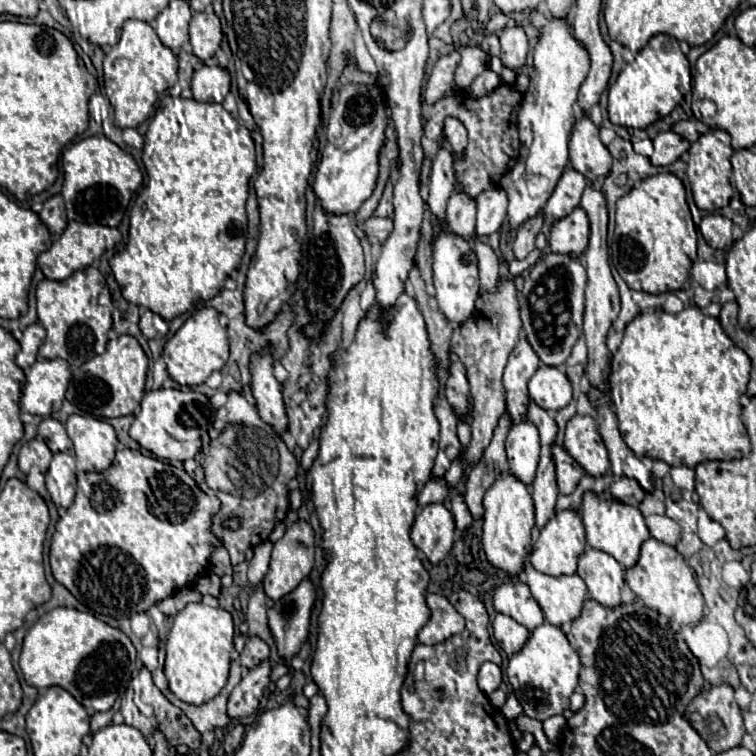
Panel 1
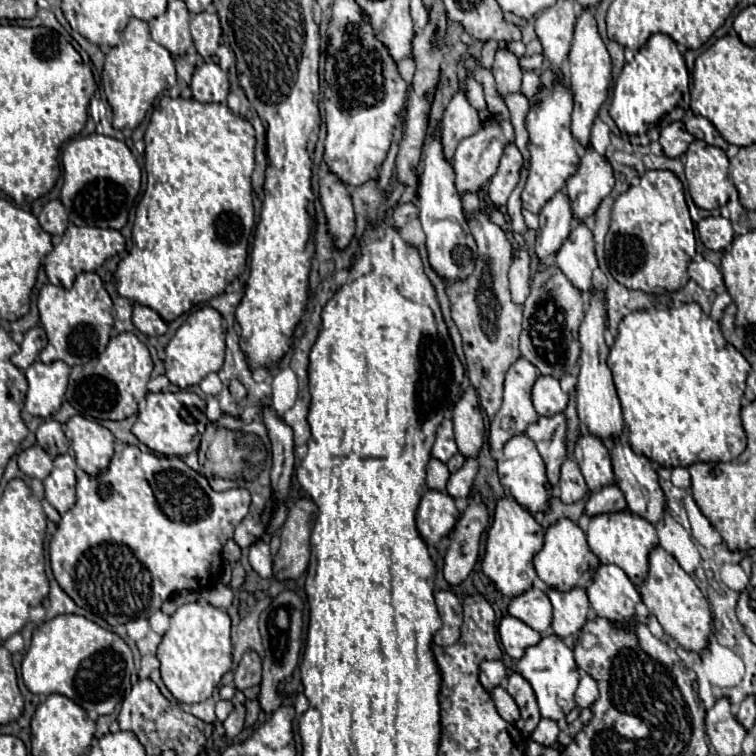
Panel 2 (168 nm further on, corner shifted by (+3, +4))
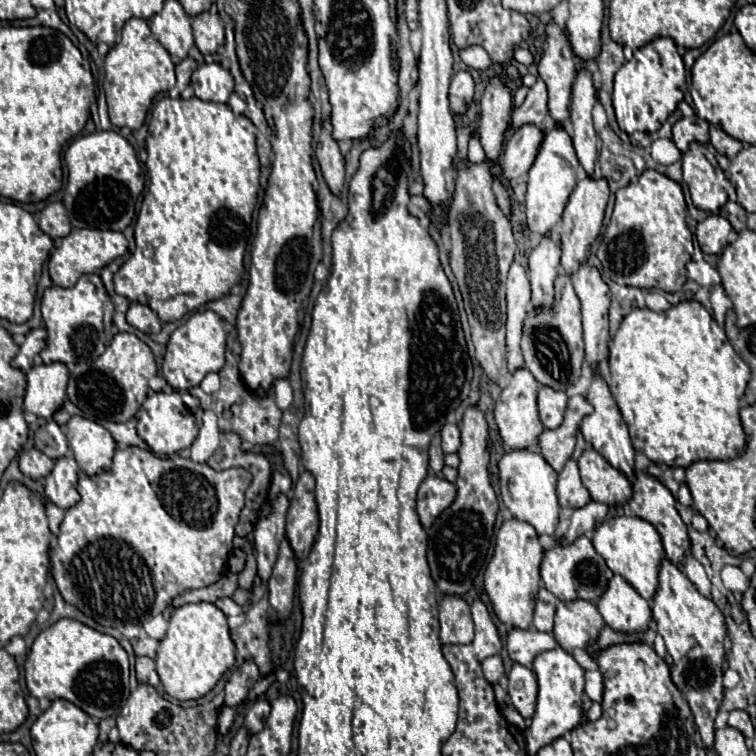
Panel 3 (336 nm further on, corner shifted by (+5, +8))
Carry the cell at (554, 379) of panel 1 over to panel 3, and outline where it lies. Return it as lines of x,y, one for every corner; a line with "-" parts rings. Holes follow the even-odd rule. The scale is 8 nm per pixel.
548,386
538,388
538,412
540,420
546,428
556,428
562,422
566,408
566,394
562,390
554,390

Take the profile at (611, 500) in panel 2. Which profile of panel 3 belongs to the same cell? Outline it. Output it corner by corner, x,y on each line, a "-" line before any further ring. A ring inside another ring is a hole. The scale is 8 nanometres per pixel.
588,502
586,506
582,508
576,508
574,514
572,514
572,520
570,520
570,528
568,532
562,536
562,542
564,544
570,544
574,542
578,536
586,534
586,532
592,532
598,524
604,522
606,514
608,514
610,506
608,504
602,504
602,502

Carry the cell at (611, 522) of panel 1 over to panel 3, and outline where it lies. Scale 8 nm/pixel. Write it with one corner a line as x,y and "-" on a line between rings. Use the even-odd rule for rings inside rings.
614,516
594,530
592,544
614,574
620,574
628,584
632,584
642,598
652,600
658,586
658,566
664,558
664,548
660,534
650,522
636,516

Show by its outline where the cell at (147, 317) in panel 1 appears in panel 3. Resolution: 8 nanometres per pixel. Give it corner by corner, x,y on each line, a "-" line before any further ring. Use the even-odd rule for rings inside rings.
132,302
126,314
128,324
132,324
134,328
146,332
146,334
156,334
160,332
160,320
156,316
156,312
152,312
146,304
140,302

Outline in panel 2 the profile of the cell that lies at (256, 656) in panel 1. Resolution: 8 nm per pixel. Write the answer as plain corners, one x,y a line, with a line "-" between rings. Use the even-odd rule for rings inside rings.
248,652
244,654
242,662
238,664
236,672
234,672
234,684
236,690
244,692
250,686
258,686
262,680
262,660
256,652

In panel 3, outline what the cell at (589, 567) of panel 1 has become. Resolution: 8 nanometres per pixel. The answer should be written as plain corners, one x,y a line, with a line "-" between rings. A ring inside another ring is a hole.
618,574
612,576
596,606
604,622
620,632
644,630
652,616
650,604

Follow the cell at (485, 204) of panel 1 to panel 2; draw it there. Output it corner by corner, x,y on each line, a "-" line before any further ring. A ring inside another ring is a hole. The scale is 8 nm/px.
508,144
504,148
498,172
490,178
490,184
488,184
488,196
490,196
490,202
494,206
504,206
506,204
510,192
514,190
514,186
520,180
518,178
520,166
522,166
520,150
516,148
516,144

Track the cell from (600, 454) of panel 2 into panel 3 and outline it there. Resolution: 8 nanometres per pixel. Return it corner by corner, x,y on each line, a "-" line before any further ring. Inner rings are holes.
586,448
578,460
582,484
594,500
606,504
626,504
632,496
630,480
618,468
612,468
594,448

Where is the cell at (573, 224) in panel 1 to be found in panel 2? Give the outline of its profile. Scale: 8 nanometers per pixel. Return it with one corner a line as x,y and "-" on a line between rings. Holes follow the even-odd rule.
576,224
562,246
562,252
558,252
556,264
582,294
592,294
592,274
598,268
598,260
594,254
592,232
586,224

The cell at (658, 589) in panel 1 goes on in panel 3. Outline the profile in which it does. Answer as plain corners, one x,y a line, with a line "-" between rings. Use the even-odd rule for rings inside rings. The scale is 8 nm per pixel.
664,558
660,564
658,590
652,598
652,616
658,624
658,634
664,638
668,654
672,656
672,680
688,698
688,704
694,712
696,726
702,734
704,748
708,752
714,750
714,718
718,706
722,702
722,662
726,658
724,652
724,636
726,624
718,606
702,596
696,586
688,580
688,576
672,564
672,560

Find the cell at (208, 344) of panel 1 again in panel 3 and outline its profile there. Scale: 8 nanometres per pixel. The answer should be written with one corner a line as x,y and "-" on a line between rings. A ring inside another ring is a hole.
212,310
196,312
172,332
162,362
162,374
174,390
188,390
200,384
208,372
218,372
224,366
225,350
226,331
222,318

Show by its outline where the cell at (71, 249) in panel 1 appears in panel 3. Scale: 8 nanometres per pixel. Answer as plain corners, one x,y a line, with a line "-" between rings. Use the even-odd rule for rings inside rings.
74,228
68,236
62,238
60,246
52,252
52,256
48,260
48,272
56,286
72,288
82,274
104,268
112,260
123,256
126,250
128,250
128,242
122,232
96,230
96,228

